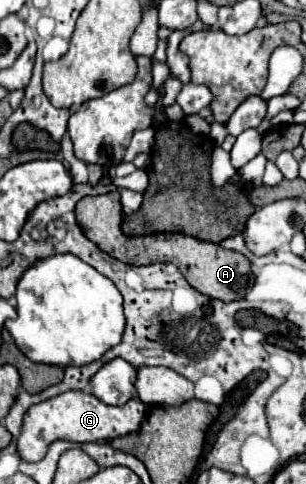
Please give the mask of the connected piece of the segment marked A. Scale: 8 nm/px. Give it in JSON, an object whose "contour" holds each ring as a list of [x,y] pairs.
{"contour":[[[109,192],[103,196],[85,196],[77,204],[77,222],[83,228],[85,236],[93,240],[103,252],[109,256],[133,264],[133,266],[147,266],[155,262],[171,262],[175,264],[181,274],[187,278],[187,282],[199,290],[201,294],[207,294],[211,298],[231,302],[245,296],[245,292],[253,286],[253,274],[249,260],[235,252],[221,248],[213,242],[203,242],[187,234],[151,234],[151,236],[127,236],[121,232],[123,222],[123,208],[119,200],[119,192]]]}

